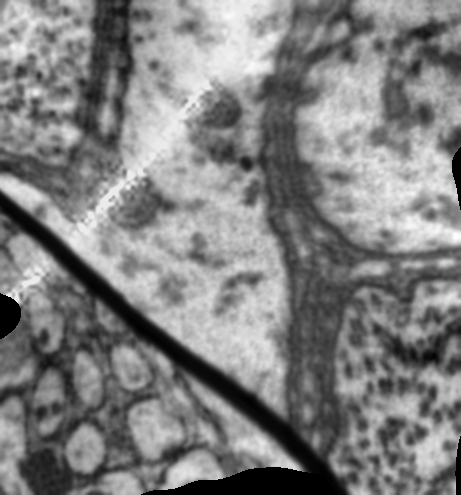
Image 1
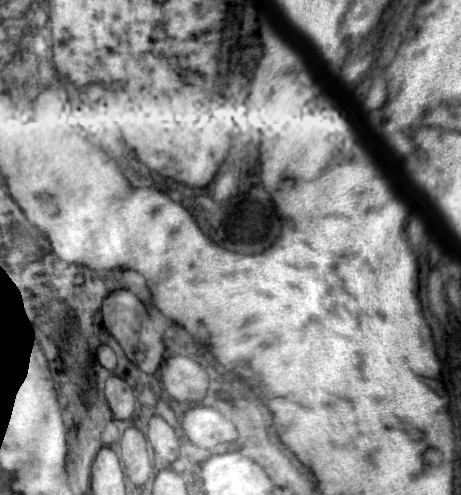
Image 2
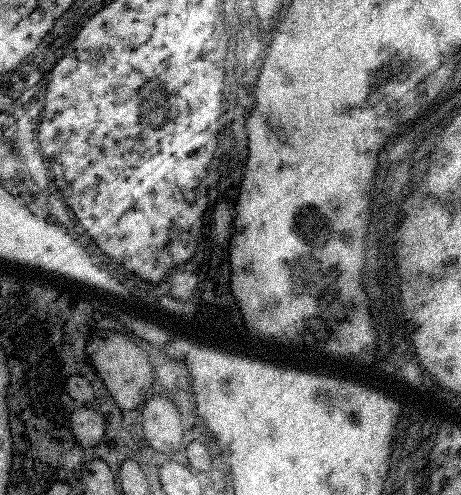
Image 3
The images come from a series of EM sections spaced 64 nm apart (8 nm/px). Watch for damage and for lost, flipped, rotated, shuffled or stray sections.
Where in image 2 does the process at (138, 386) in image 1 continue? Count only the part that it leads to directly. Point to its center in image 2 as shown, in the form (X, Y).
(205, 427)

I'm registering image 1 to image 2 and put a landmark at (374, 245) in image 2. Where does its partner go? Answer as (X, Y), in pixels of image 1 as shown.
(239, 226)

